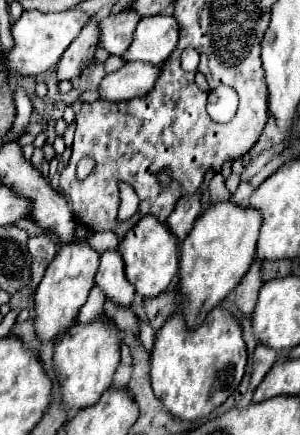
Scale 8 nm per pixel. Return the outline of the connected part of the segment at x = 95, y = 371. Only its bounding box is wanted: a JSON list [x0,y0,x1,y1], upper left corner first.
[55,317,121,411]

